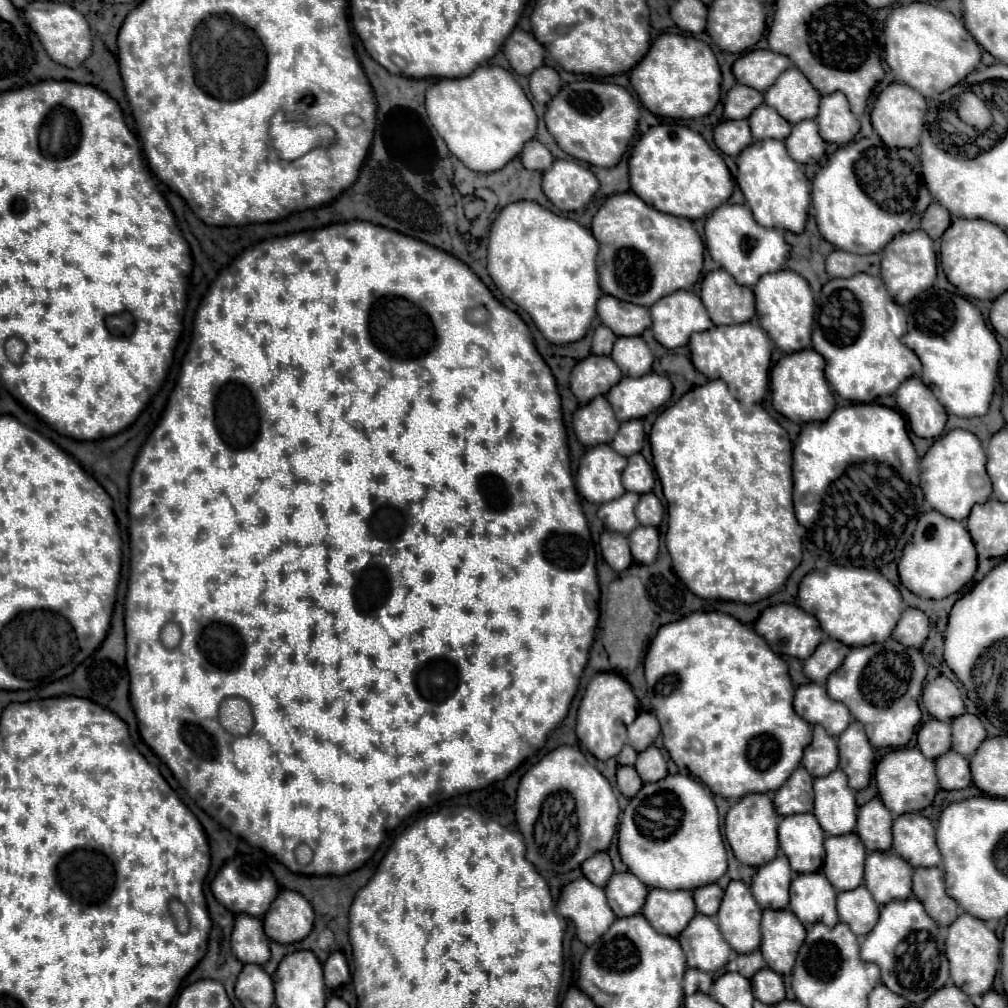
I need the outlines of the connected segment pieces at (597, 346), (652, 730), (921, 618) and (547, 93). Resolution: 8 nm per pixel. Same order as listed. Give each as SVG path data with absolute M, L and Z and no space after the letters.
M598 326L594 330L594 336L592 336L592 354L602 354L602 356L610 356L612 352L612 346L614 346L614 332L606 326Z
M640 712L638 718L628 726L628 744L634 750L646 750L660 734L660 724L652 712Z
M906 608L892 634L904 646L920 648L928 638L928 616L918 608Z
M542 66L530 74L530 92L536 102L548 104L560 90L560 76L554 68Z

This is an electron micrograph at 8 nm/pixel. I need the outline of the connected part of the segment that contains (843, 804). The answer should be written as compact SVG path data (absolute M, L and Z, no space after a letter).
M834 770L828 776L816 778L814 780L814 794L816 794L814 814L816 814L820 826L826 834L850 834L850 832L854 832L856 812L858 812L858 806L856 806L856 800L854 800L856 792L848 786L848 778L842 770Z

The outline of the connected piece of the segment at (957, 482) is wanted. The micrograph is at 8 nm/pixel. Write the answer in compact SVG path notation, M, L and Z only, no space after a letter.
M950 430L938 438L920 460L920 488L924 490L926 502L952 520L964 520L974 504L986 502L992 496L992 482L984 464L986 454L980 440L968 430Z

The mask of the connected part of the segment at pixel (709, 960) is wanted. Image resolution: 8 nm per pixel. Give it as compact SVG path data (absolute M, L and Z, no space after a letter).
M696 914L688 922L688 926L678 934L678 942L686 954L688 968L704 972L720 970L732 952L728 942L724 942L716 920L704 914Z

